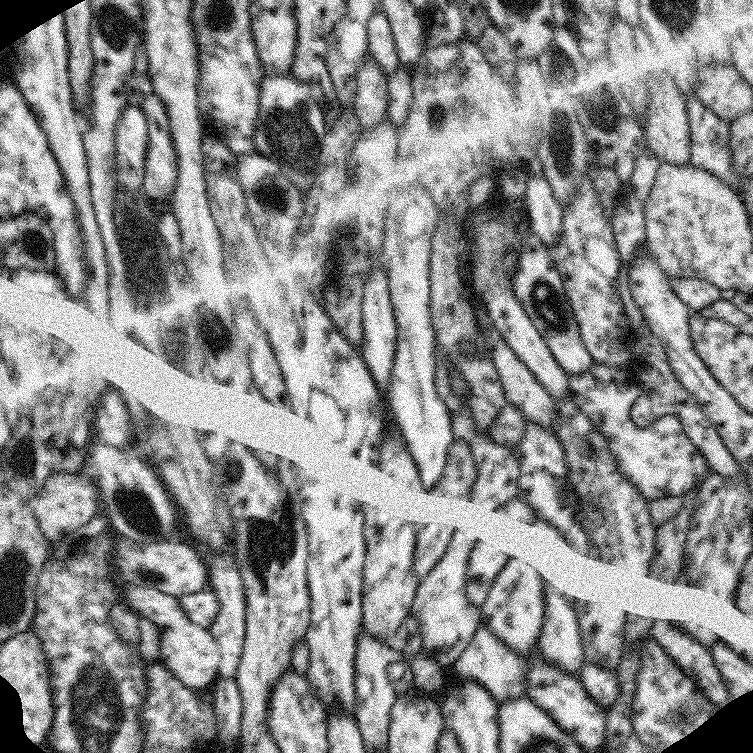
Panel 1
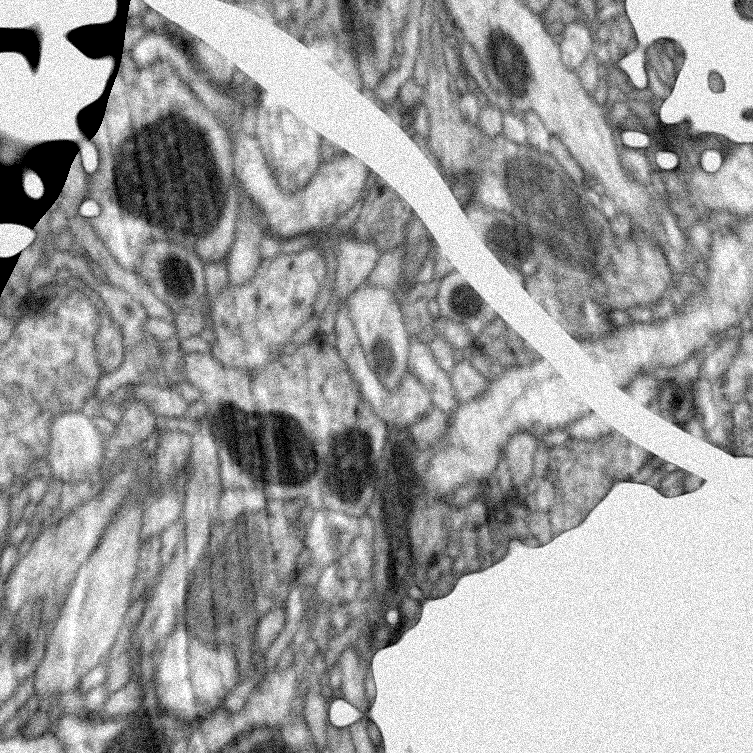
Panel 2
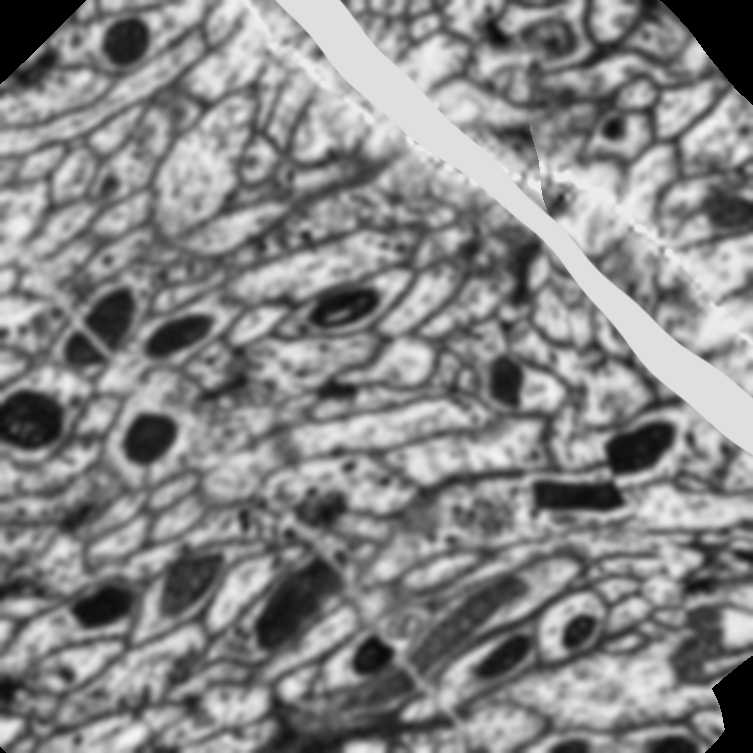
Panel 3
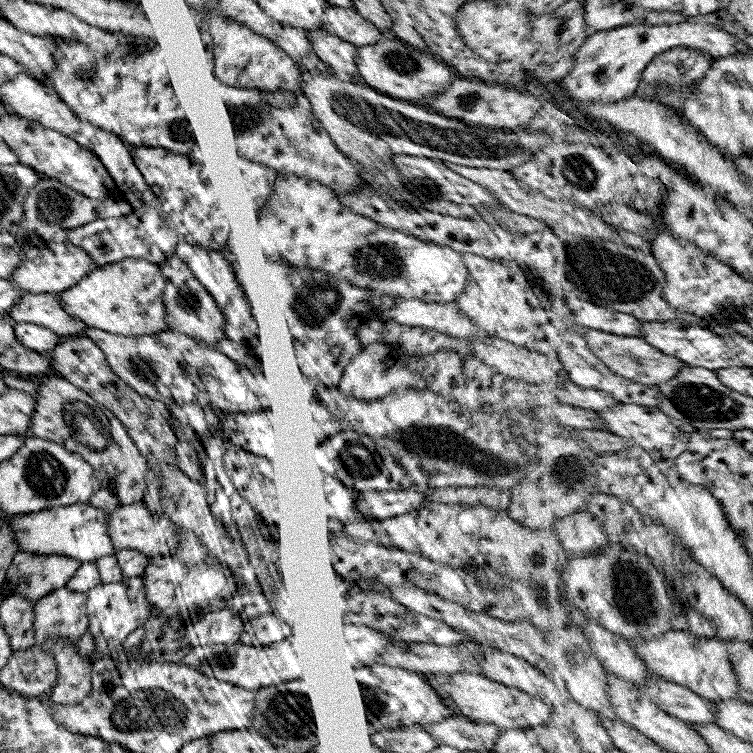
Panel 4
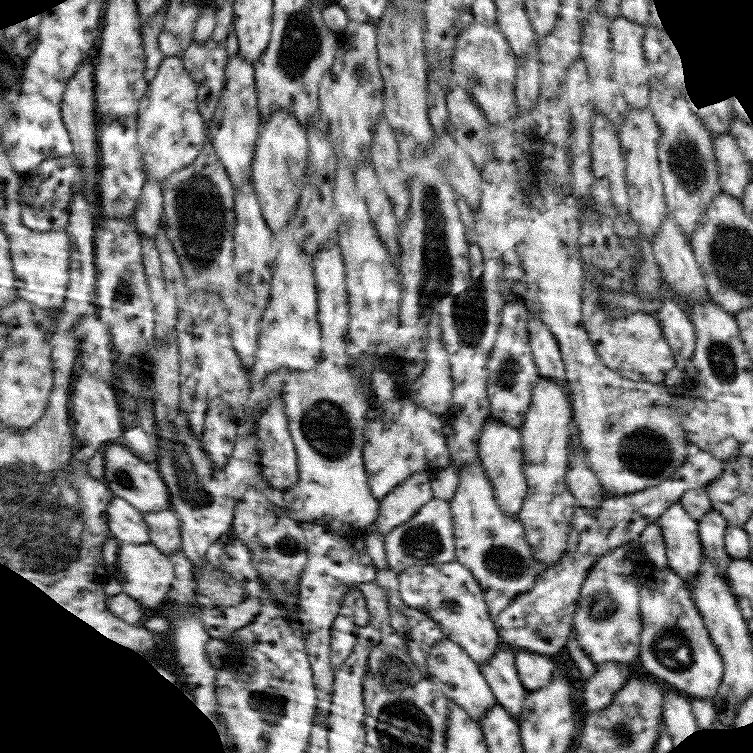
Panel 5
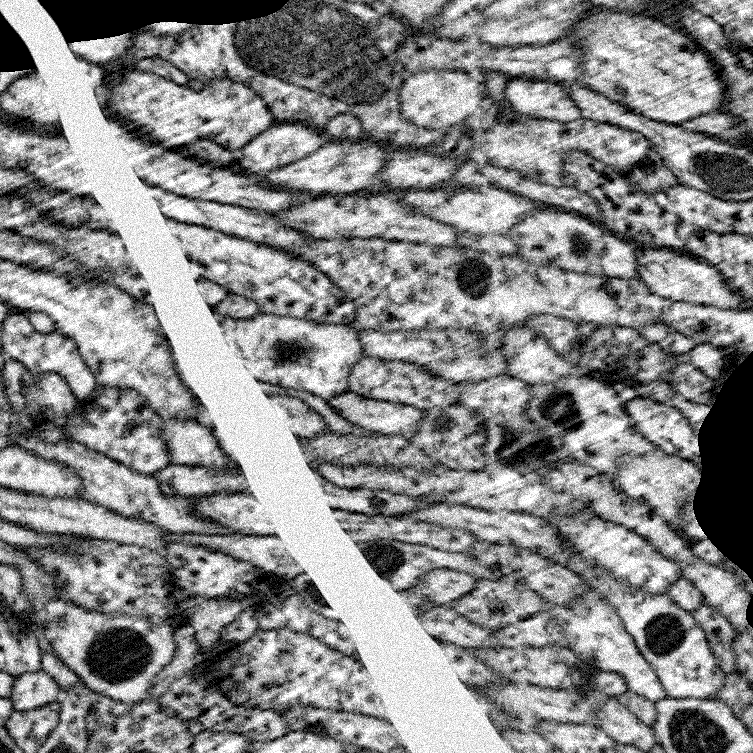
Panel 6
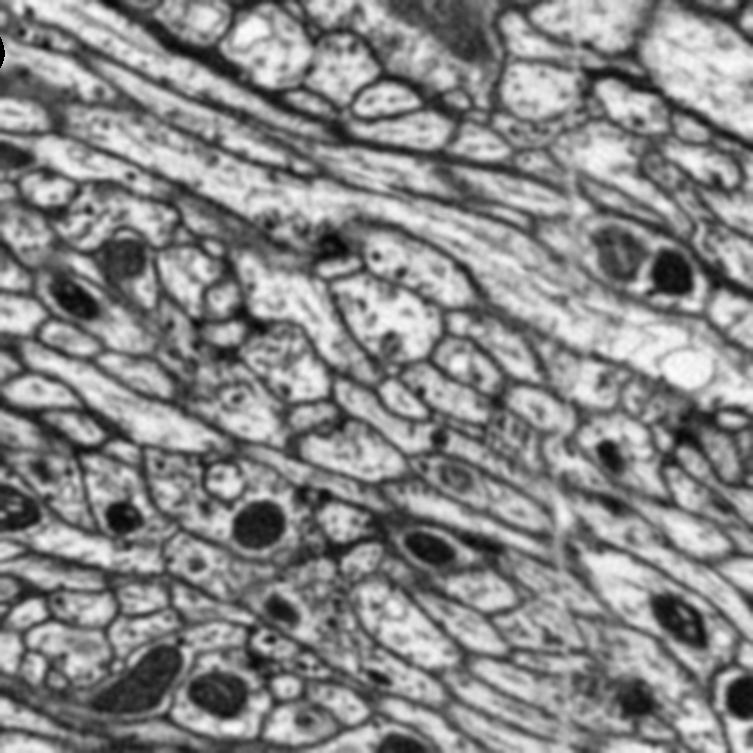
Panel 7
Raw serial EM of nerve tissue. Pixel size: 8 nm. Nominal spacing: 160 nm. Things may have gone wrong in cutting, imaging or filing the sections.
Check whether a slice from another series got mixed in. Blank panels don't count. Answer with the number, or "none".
2

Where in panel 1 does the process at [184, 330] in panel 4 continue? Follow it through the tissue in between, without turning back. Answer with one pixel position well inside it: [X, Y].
[488, 557]

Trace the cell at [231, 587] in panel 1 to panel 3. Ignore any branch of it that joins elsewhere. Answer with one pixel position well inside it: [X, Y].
[640, 567]

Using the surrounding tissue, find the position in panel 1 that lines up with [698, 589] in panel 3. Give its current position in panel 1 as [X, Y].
[157, 686]

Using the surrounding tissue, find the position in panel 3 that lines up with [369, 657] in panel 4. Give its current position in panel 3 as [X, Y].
[189, 158]

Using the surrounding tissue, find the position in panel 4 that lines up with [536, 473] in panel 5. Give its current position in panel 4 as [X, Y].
[226, 452]

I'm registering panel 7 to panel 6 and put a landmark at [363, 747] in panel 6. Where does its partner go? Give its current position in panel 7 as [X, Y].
[445, 713]

